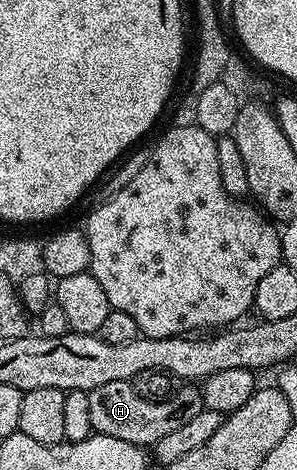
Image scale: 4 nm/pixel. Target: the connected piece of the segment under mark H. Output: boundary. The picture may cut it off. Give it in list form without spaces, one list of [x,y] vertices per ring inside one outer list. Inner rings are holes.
[[[108,381],[87,392],[89,397],[89,425],[92,432],[105,437],[117,437],[121,441],[136,443],[147,449],[161,437],[169,437],[173,429],[181,429],[185,421],[192,419],[201,409],[201,391],[195,385],[183,385],[170,399],[146,399],[137,393],[134,382]]]

